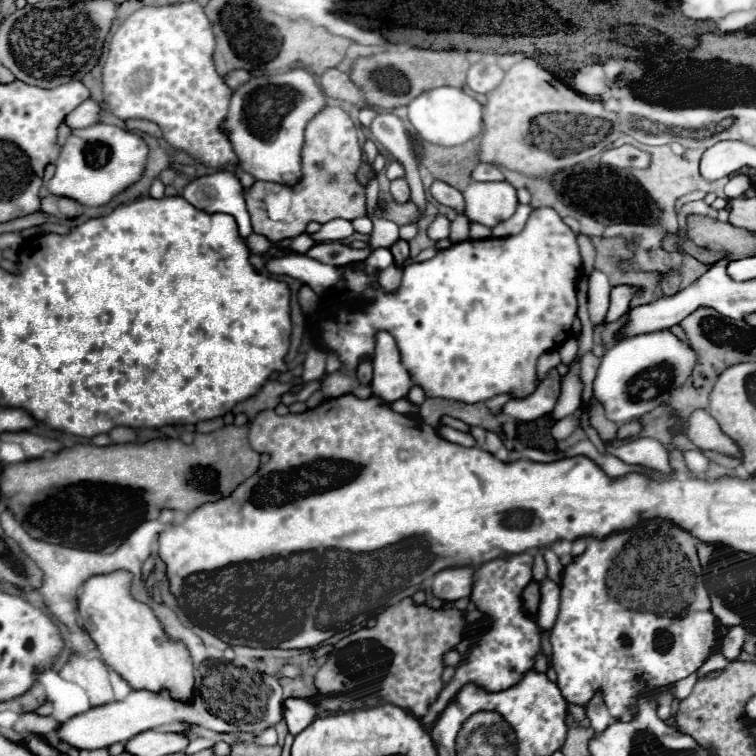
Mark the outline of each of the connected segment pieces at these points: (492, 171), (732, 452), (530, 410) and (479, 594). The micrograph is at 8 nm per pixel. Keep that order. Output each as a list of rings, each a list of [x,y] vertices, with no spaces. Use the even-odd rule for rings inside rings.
[[[478,164],[472,170],[472,180],[504,180],[502,172],[492,164]]]
[[[694,410],[686,420],[686,436],[700,450],[716,450],[726,456],[740,458],[740,448],[734,440],[724,436],[716,420],[706,410]]]
[[[552,368],[530,396],[510,398],[504,404],[502,412],[520,422],[532,422],[532,420],[552,412],[558,394],[560,394],[560,374]]]
[[[526,552],[508,554],[502,558],[490,560],[476,570],[474,588],[472,588],[470,598],[492,620],[492,628],[482,634],[482,644],[480,644],[480,648],[476,648],[476,656],[472,650],[472,654],[466,656],[458,664],[454,678],[442,688],[440,696],[432,702],[428,716],[422,718],[422,724],[426,728],[432,726],[432,722],[440,716],[440,712],[446,708],[446,704],[456,696],[456,692],[466,682],[474,682],[474,684],[482,686],[484,690],[498,692],[498,690],[504,690],[504,688],[510,688],[512,684],[516,684],[516,680],[520,680],[520,676],[524,676],[524,672],[528,672],[532,668],[534,656],[540,652],[540,628],[538,628],[536,620],[522,610],[522,598],[520,598],[522,590],[532,580],[532,560],[534,558]]]

